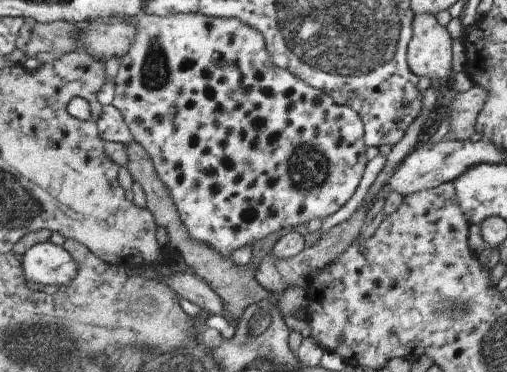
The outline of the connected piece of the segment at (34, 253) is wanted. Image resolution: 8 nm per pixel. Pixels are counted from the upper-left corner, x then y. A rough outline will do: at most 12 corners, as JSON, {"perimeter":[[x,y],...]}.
{"perimeter":[[55,243],[23,257],[33,287],[69,287],[81,263]]}

